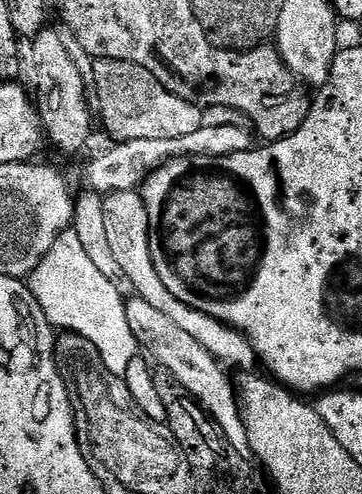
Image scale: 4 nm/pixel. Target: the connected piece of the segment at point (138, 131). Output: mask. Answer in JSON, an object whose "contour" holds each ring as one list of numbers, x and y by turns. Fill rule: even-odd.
{"contour":[[95,60,92,96,96,101,97,119,114,142,140,138,184,138,184,134,192,134,202,128,202,109,169,92,136,62]]}

